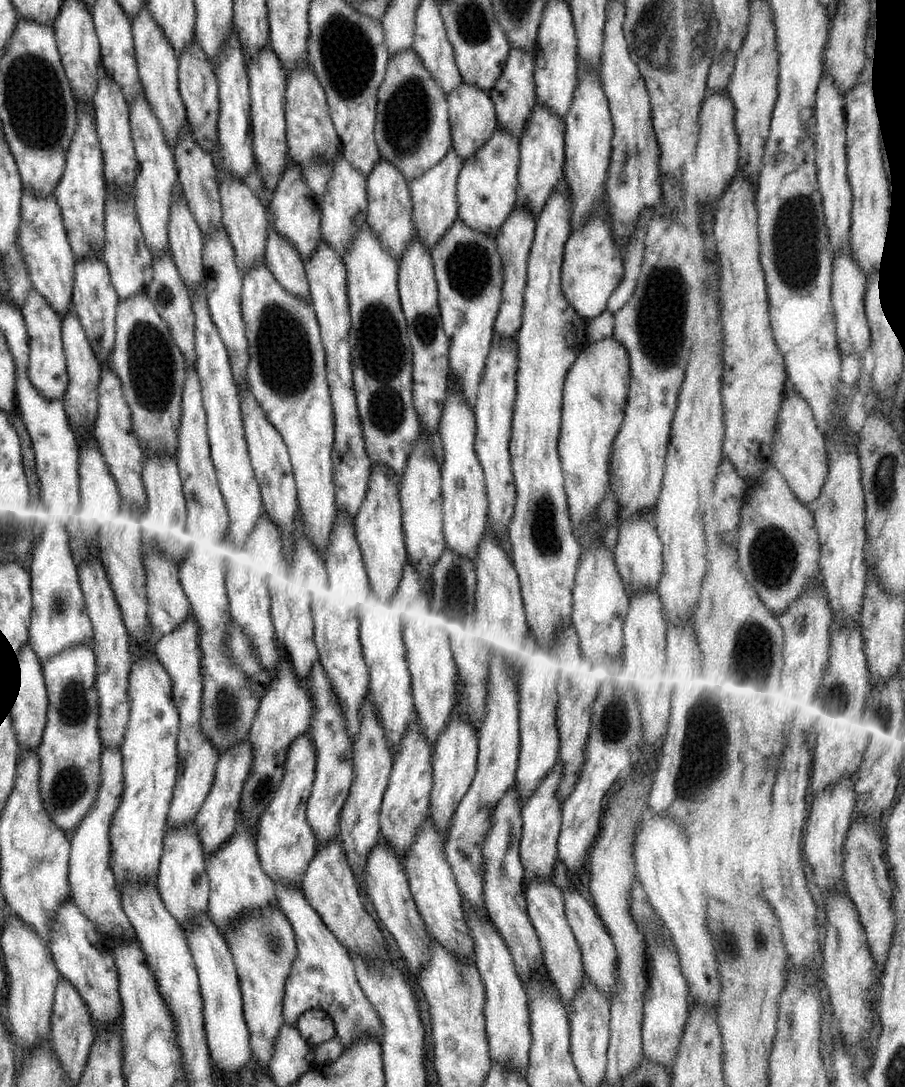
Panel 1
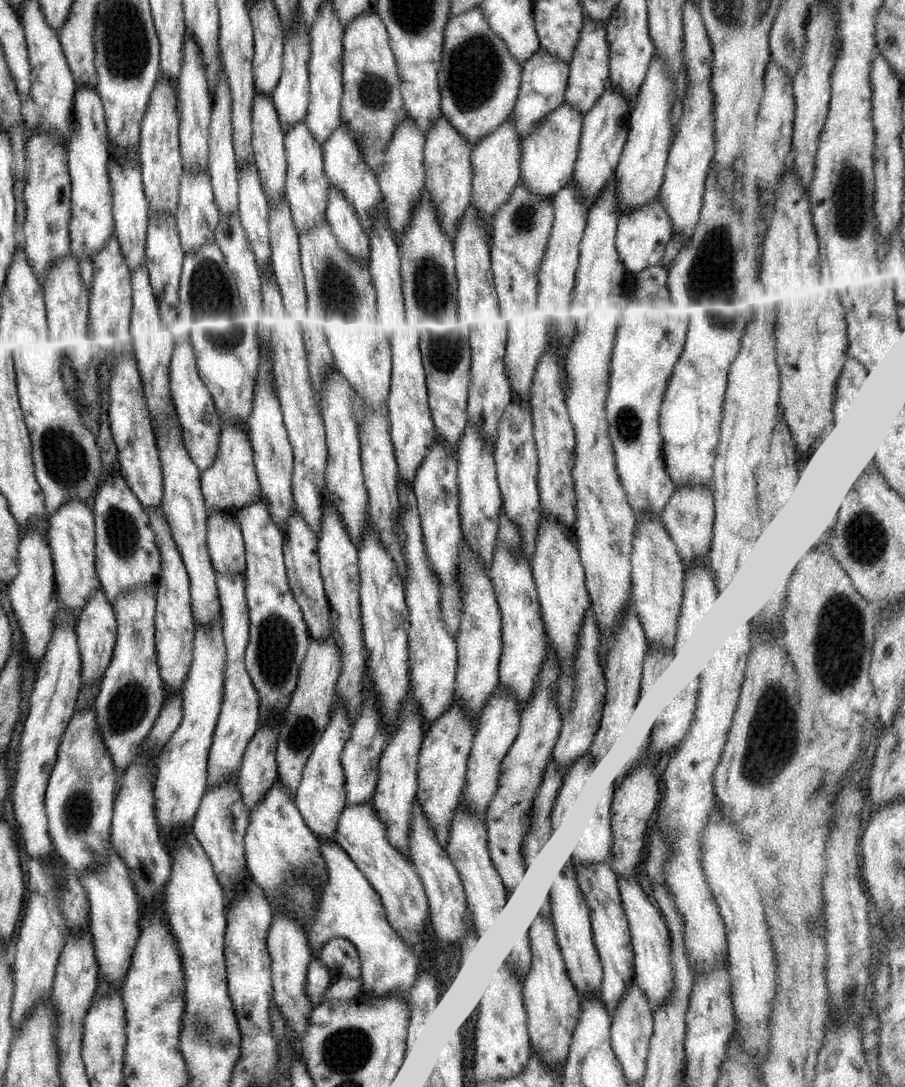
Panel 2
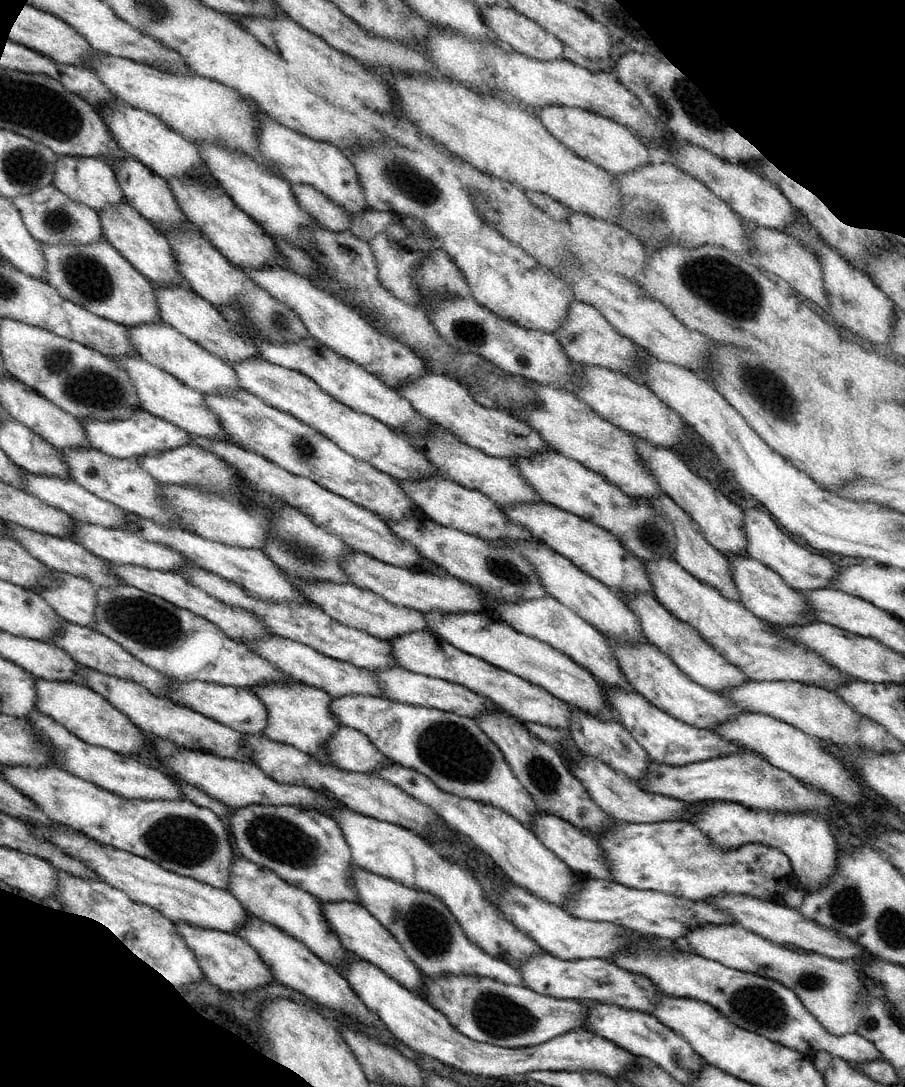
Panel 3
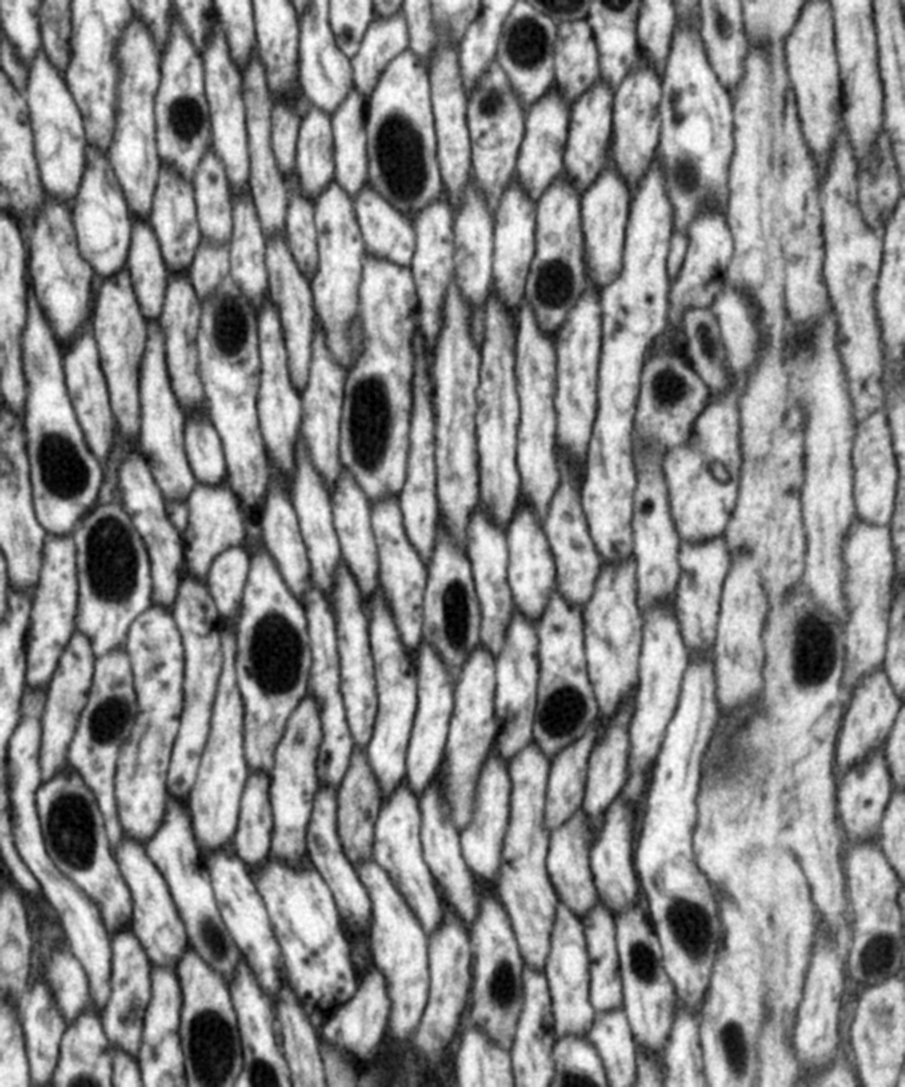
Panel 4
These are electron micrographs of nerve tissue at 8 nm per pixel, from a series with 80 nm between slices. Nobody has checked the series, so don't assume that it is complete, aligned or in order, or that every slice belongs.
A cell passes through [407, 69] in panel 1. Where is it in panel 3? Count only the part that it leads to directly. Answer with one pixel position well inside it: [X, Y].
[96, 277]

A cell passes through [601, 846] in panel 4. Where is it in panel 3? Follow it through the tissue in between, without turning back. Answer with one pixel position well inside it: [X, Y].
[798, 567]

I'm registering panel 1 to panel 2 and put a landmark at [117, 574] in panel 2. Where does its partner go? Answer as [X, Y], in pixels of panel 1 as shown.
[51, 652]

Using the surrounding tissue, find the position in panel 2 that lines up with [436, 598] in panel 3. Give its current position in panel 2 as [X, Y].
[391, 554]

